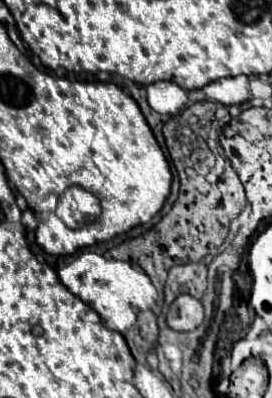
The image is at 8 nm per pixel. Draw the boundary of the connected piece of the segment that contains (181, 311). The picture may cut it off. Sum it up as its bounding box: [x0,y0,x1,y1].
[167,294,203,332]

